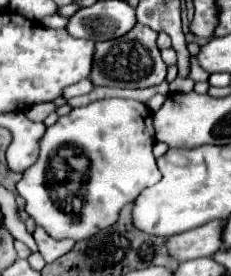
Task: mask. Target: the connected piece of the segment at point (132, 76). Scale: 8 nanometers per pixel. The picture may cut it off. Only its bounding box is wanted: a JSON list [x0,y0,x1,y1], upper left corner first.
[90,24,166,88]

